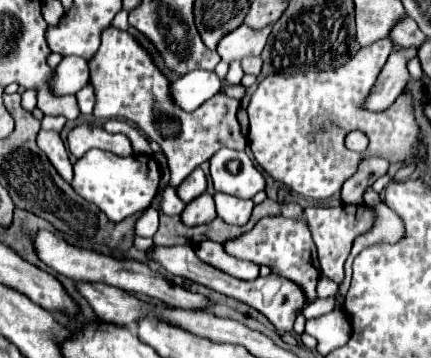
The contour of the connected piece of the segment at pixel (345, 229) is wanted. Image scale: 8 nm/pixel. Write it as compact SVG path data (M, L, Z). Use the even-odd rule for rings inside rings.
M340 205L340 207L332 207L332 209L325 207L307 207L304 209L306 221L318 247L318 255L320 255L320 267L322 273L326 277L330 277L336 283L342 283L344 279L344 261L350 253L352 241L356 235L368 231L372 227L372 211L368 207L354 207L354 205ZM310 211L314 213L314 217L310 217ZM322 215L322 217L318 217Z

